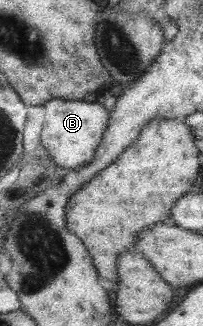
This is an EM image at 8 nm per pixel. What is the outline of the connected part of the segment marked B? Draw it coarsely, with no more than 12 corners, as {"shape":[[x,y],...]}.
{"shape":[[45,102],[42,145],[77,171],[103,143],[110,110],[98,102]]}

